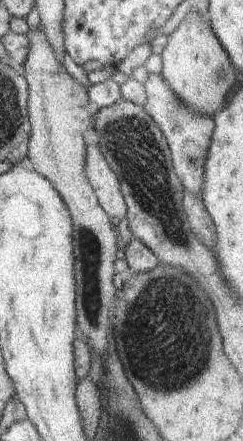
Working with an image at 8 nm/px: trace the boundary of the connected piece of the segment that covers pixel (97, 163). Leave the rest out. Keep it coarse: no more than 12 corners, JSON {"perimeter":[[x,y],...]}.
{"perimeter":[[99,144],[87,146],[85,176],[105,214],[126,218],[120,182]]}

